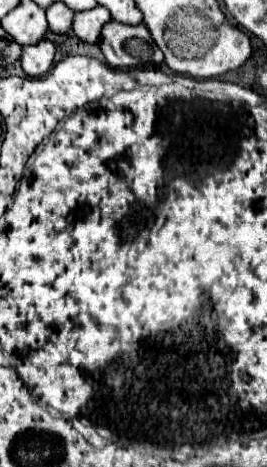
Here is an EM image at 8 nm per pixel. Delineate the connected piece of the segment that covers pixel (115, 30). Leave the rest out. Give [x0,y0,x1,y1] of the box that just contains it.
[99,20,163,68]

